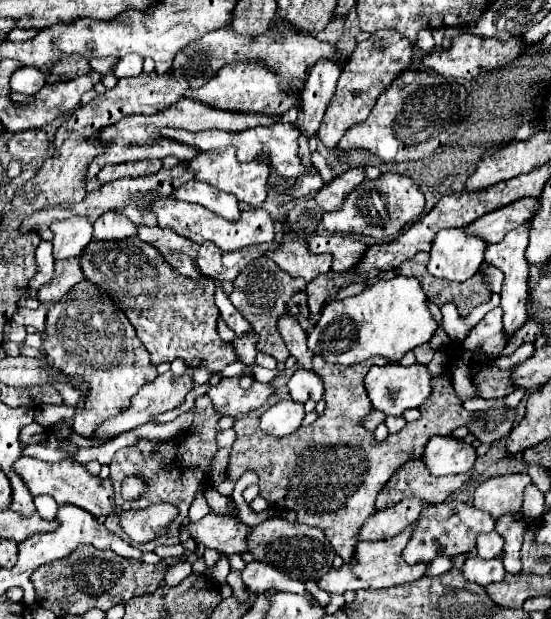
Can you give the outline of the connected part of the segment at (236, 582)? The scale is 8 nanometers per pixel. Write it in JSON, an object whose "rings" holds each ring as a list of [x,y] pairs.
{"rings":[[[232,570],[232,572],[228,574],[228,580],[226,580],[226,582],[230,584],[232,592],[236,592],[236,598],[238,598],[240,602],[246,602],[248,592],[246,592],[246,586],[244,586],[244,582],[242,582],[242,578],[240,578],[240,570]]]}

